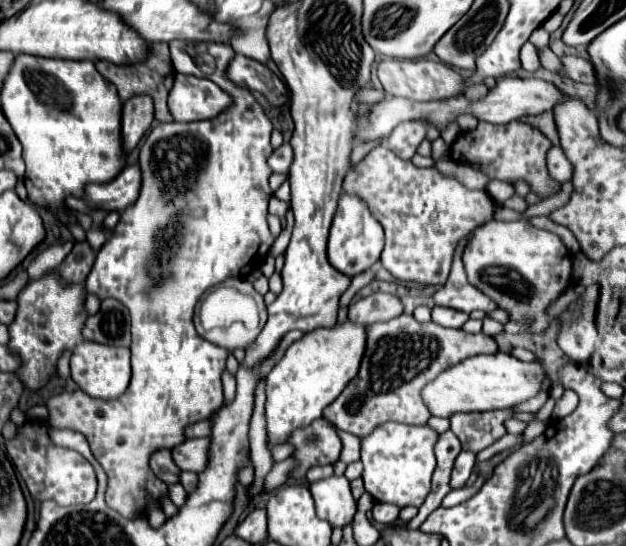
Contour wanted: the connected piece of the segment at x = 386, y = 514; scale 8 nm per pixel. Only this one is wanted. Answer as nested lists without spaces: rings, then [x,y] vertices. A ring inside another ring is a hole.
[[[376,503],[374,509],[374,519],[378,523],[384,523],[384,525],[392,525],[392,523],[398,523],[398,513],[400,513],[400,507],[398,505],[390,505],[390,503]]]

